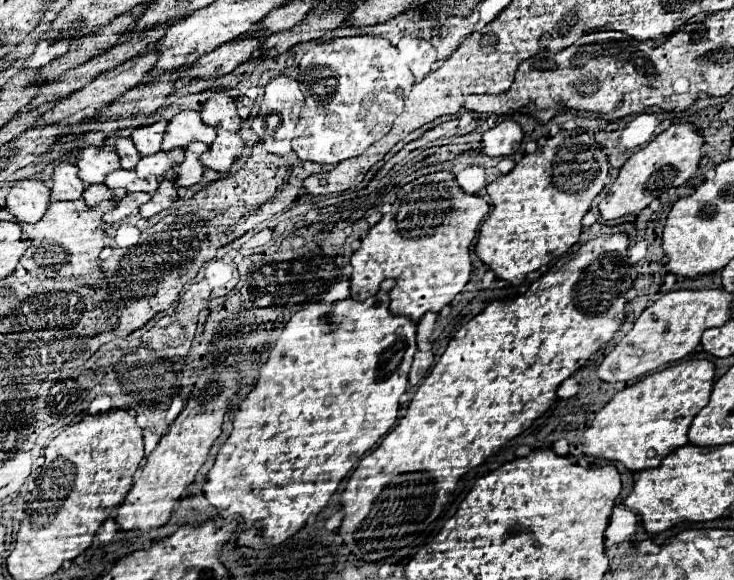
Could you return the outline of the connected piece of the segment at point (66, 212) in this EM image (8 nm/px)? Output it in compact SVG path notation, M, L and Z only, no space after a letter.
M83 199L79 201L57 201L51 203L43 219L35 225L21 225L27 249L23 253L23 267L39 277L67 275L77 279L77 283L101 283L103 273L99 271L99 253L105 247L105 233L99 229L101 219L107 211L115 208L111 200L105 200L95 207L87 207Z

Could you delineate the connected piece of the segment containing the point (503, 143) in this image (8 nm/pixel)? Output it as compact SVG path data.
M507 119L503 123L497 123L483 135L481 153L487 157L509 157L517 153L521 139L523 139L521 127L515 121Z

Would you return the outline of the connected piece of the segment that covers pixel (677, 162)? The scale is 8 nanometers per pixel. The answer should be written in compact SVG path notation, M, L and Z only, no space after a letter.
M673 123L667 131L659 133L651 143L633 153L627 163L621 167L619 177L611 185L605 199L599 203L599 213L605 221L613 221L631 213L639 213L653 199L661 195L663 189L679 187L687 179L691 179L701 161L701 145L703 137L689 123Z

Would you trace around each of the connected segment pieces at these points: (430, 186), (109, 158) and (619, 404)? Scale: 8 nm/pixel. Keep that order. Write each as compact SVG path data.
M437 171L423 175L405 187L401 187L397 201L393 203L391 211L383 215L383 219L371 227L367 237L361 241L361 247L351 255L351 297L357 295L375 295L383 279L397 279L395 286L390 291L390 311L393 315L409 317L413 323L427 313L439 313L445 305L449 305L457 293L469 281L471 275L471 255L469 247L477 235L477 227L489 215L489 205L479 195L469 195L461 191L451 171Z
M85 147L79 151L75 165L79 169L79 179L85 185L93 185L103 183L105 175L119 167L119 157L101 147Z
M705 359L679 361L659 373L647 375L619 391L583 433L583 453L595 459L619 461L629 471L659 467L677 447L687 445L687 431L695 415L705 407L713 389L713 363Z

